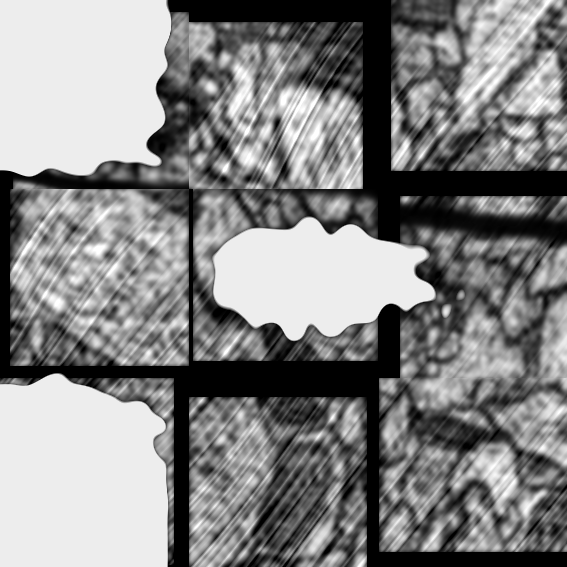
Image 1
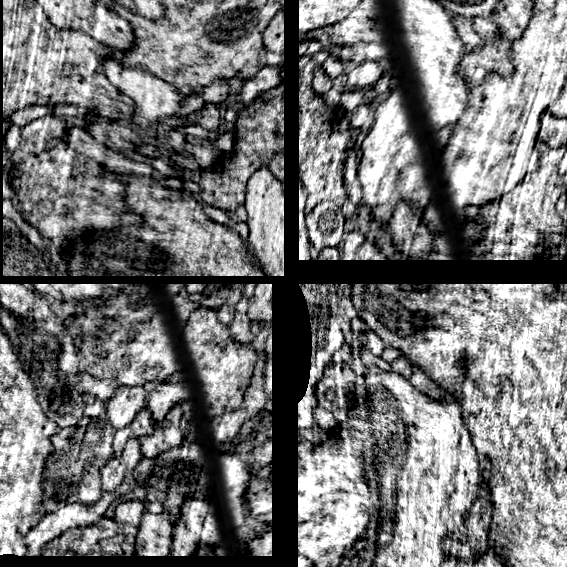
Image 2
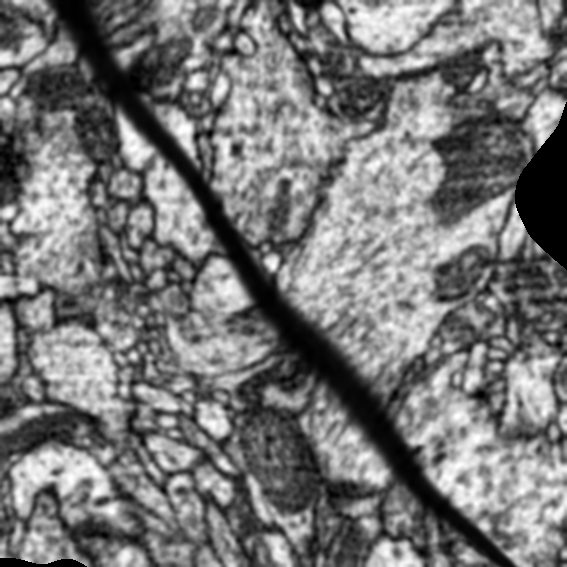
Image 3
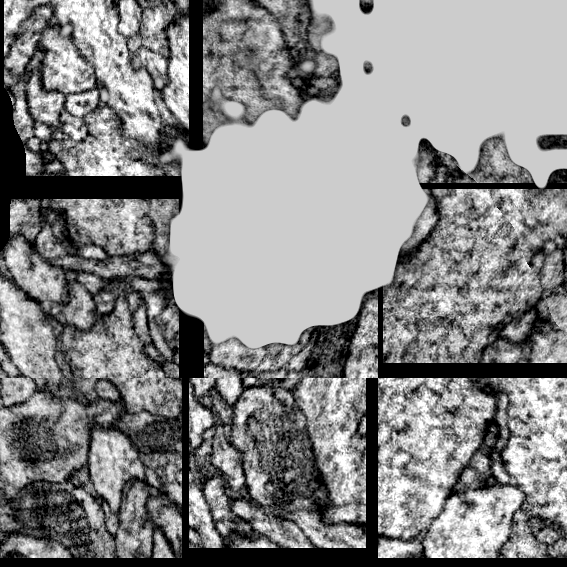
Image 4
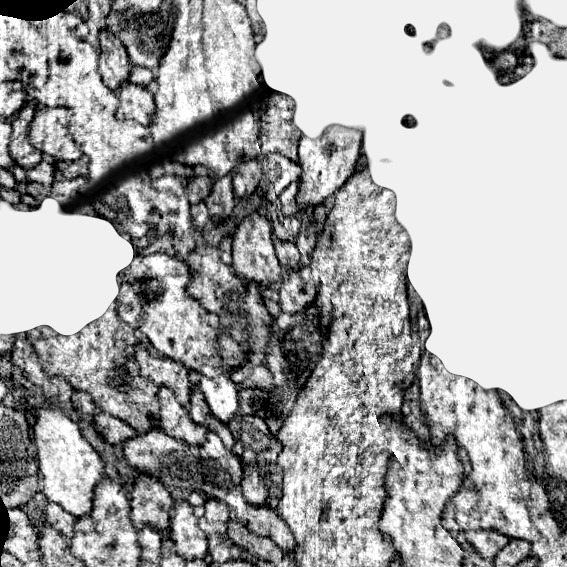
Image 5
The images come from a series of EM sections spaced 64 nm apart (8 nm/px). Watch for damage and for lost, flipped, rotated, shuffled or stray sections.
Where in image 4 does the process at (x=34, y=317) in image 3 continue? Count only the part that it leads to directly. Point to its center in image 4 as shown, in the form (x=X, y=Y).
(x=80, y=313)

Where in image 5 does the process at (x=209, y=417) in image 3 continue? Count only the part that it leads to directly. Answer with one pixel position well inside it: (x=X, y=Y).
(x=222, y=396)

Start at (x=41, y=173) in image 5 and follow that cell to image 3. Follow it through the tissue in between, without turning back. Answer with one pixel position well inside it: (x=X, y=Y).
(x=2, y=109)

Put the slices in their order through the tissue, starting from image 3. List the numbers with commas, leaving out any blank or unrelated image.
3, 1, 4, 2, 5

